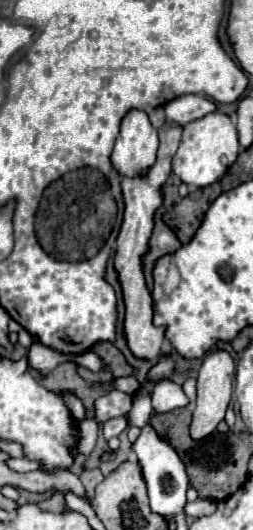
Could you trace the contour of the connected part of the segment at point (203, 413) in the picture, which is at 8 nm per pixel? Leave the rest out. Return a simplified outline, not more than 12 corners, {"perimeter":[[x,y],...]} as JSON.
{"perimeter":[[205,354],[197,376],[191,436],[215,432],[231,400],[235,362]]}

